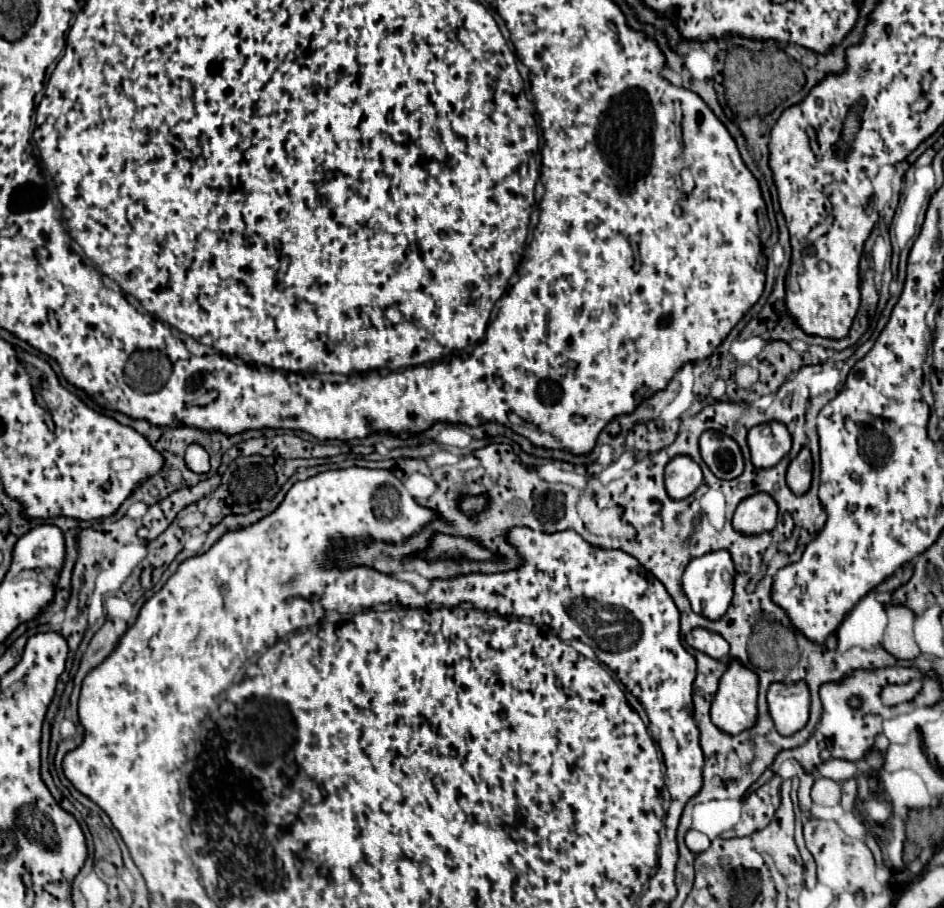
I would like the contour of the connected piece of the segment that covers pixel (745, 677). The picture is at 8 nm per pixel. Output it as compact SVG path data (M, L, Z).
M731 659L711 705L711 719L725 733L749 729L757 717L759 677L739 659Z

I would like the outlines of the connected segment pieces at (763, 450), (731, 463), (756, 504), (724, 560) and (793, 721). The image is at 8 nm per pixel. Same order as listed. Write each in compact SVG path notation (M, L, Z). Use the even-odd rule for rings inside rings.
M779 421L755 425L747 441L755 467L773 467L773 463L779 463L791 449L791 435Z
M705 431L699 439L701 457L719 479L735 479L743 471L739 445L721 431Z
M755 493L743 499L733 515L733 527L747 535L773 529L775 523L777 523L777 503L769 493Z
M721 549L721 551L711 551L701 557L695 557L683 573L683 591L691 601L691 609L695 613L709 617L709 619L719 619L731 603L733 577L735 577L735 569L733 569L733 561L731 561L729 551Z
M797 681L797 683L789 683L789 685L771 683L771 687L767 691L767 703L769 703L769 713L775 721L775 727L781 735L793 735L809 719L809 687L805 681Z

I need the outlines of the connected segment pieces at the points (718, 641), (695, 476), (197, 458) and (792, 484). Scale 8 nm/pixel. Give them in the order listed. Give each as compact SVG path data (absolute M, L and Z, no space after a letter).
M695 627L691 629L689 635L685 635L685 641L697 649L707 653L713 659L723 659L729 655L729 643L715 631L709 631L705 627Z
M689 455L673 457L665 467L665 487L669 497L685 499L703 483L701 467Z
M191 443L187 447L185 461L187 461L187 467L195 473L207 473L209 471L209 453L199 443Z
M805 445L799 451L799 455L789 463L789 469L787 469L787 485L795 495L803 495L809 489L809 485L811 485L811 469L813 469L811 451Z

